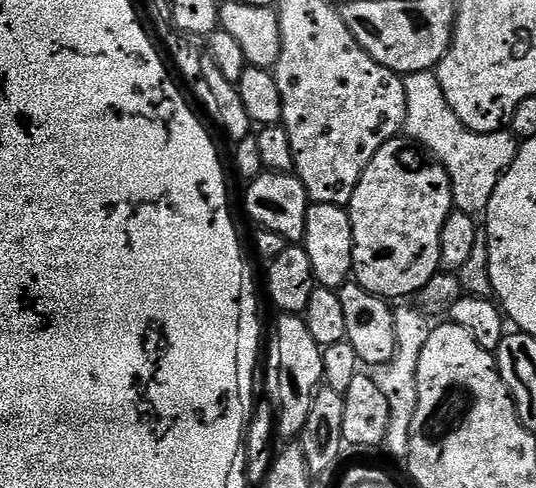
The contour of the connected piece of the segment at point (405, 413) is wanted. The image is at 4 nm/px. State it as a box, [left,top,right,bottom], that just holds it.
[378,307,433,459]

